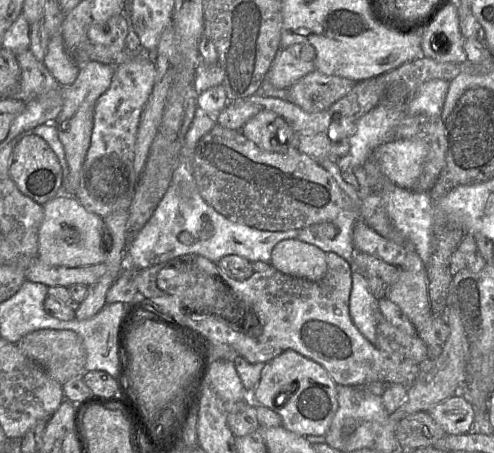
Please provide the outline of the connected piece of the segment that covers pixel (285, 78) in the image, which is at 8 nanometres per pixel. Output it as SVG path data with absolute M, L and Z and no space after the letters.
M301 45L280 48L275 56L266 79L277 89L289 89L305 75L315 70L313 60L304 61L295 56L295 50Z

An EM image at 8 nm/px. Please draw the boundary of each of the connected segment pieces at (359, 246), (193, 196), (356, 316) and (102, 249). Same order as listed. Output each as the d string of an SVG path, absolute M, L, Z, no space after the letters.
M361 219L353 227L352 243L356 252L376 256L387 264L398 268L406 258L407 250L404 246L381 237Z
M197 108L184 139L181 161L173 171L171 182L149 220L130 240L124 250L125 268L149 268L184 255L200 255L217 263L226 255L239 255L250 262L270 263L274 247L283 240L296 239L300 230L259 230L230 220L209 205L199 193L190 169L190 157L199 139L215 125L215 116Z
M353 270L349 298L350 317L359 332L375 346L378 300L371 294L367 280L359 270Z
M72 195L55 196L43 205L43 218L38 230L40 261L51 266L84 267L103 263L112 242L104 240L106 224L99 215L86 210Z

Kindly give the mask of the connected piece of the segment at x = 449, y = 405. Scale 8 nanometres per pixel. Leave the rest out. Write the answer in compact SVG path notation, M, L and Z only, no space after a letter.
M454 395L427 411L446 434L460 435L472 431L475 411L461 395Z

